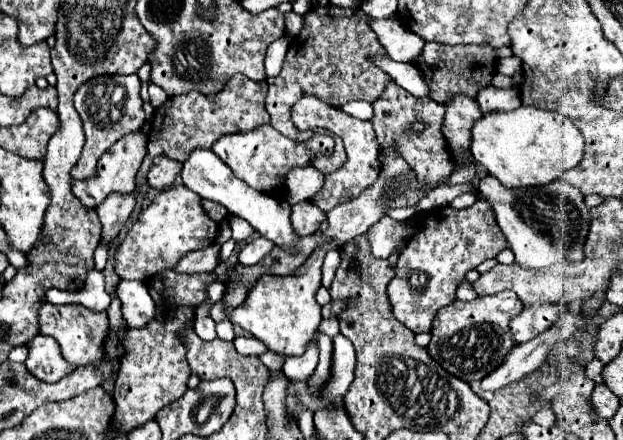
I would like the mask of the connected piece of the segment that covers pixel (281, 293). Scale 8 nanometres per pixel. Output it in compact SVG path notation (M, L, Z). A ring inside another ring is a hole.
M334 240L322 242L292 276L262 276L256 286L248 292L244 304L234 308L232 312L220 312L222 318L240 324L246 332L266 344L268 350L280 356L300 356L306 352L308 344L318 334L318 326L322 322L320 304L316 302L316 290L320 288L320 266L328 250L340 250Z

